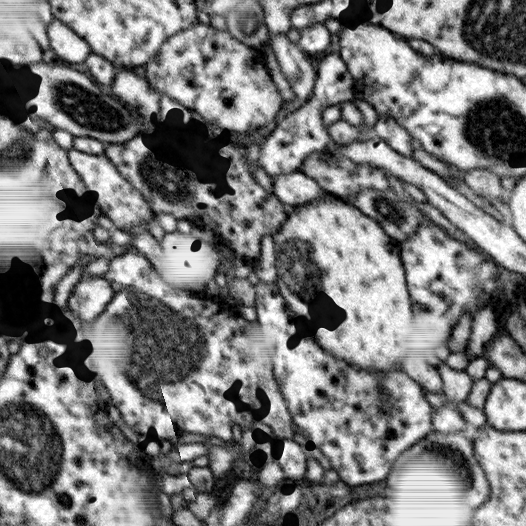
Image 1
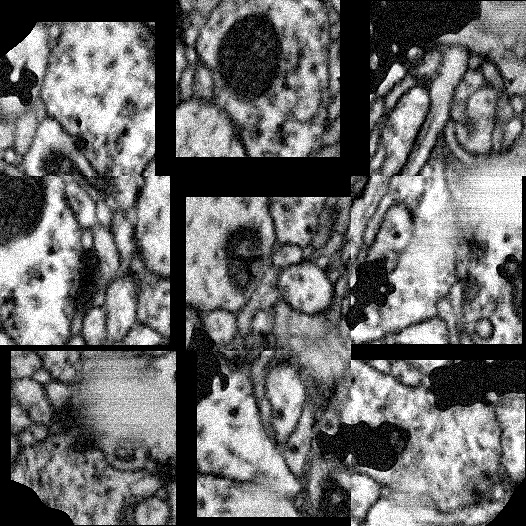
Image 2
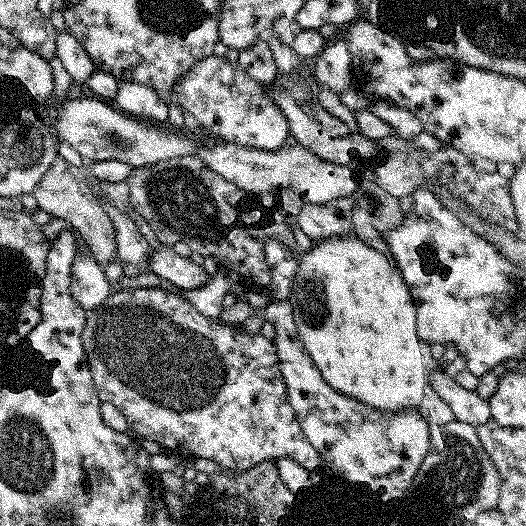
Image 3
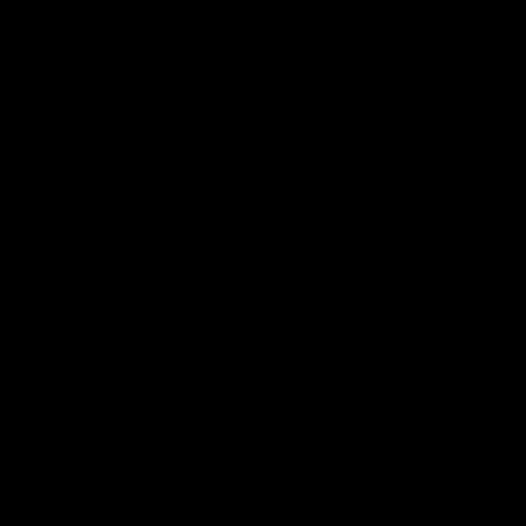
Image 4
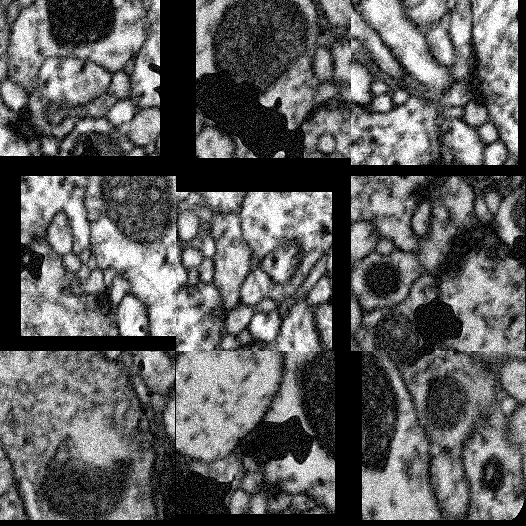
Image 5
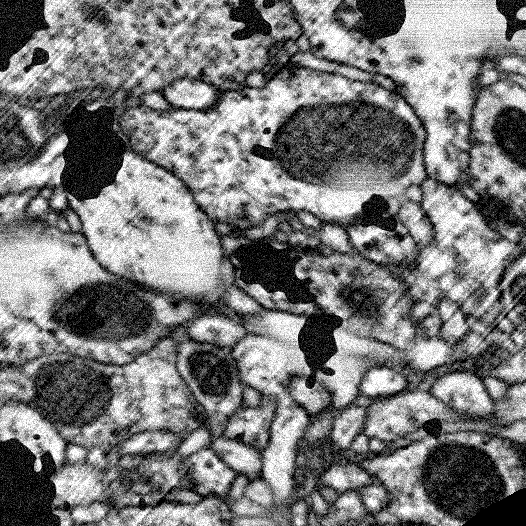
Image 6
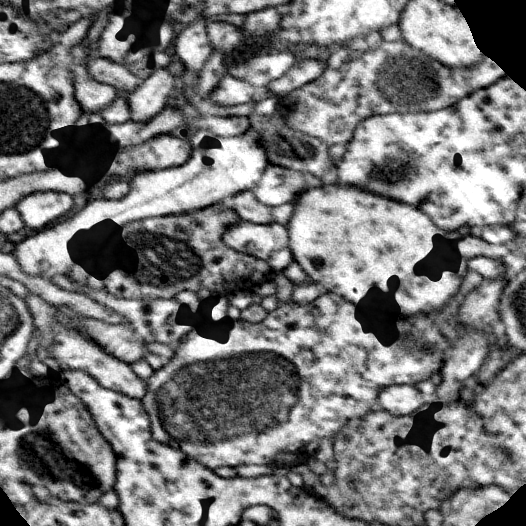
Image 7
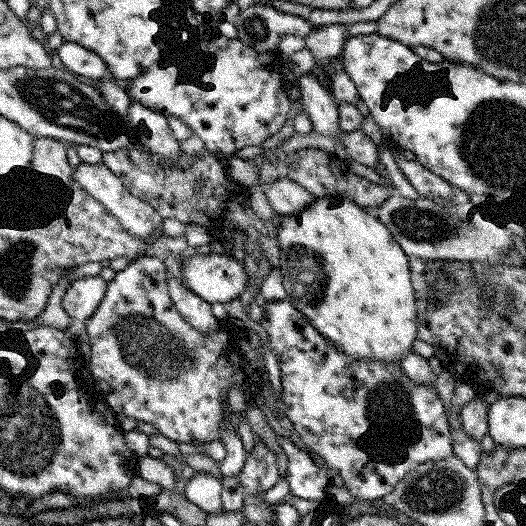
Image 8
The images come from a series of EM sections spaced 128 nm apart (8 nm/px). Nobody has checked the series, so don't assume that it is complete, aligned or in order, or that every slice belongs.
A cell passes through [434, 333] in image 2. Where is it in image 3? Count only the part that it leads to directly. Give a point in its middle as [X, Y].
[89, 286]

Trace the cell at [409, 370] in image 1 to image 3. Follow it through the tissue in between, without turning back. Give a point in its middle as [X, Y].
[469, 408]

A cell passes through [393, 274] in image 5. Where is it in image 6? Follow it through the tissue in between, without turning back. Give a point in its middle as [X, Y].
[212, 378]

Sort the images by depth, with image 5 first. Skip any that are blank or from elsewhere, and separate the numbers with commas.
5, 6, 7, 3, 1, 8, 2

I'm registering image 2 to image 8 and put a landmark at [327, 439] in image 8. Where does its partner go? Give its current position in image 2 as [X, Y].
[316, 68]

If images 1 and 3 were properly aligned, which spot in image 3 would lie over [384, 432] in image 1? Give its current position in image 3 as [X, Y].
[396, 457]

